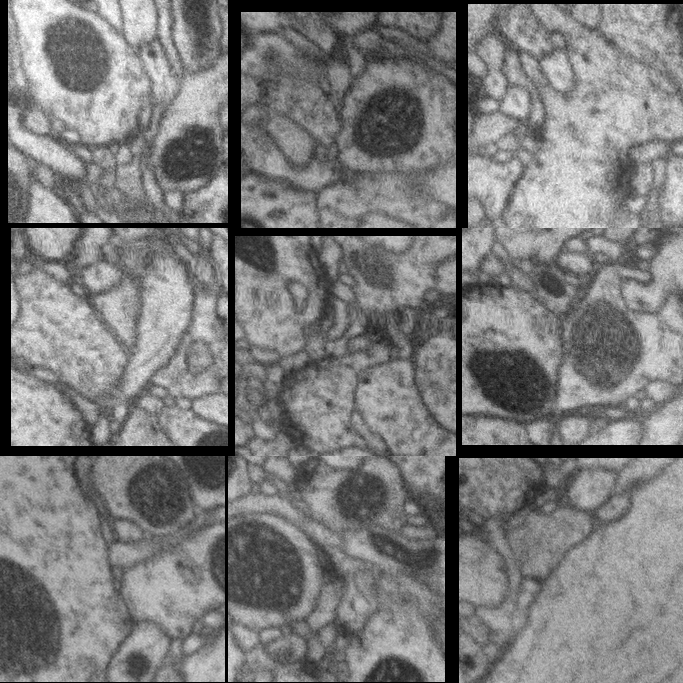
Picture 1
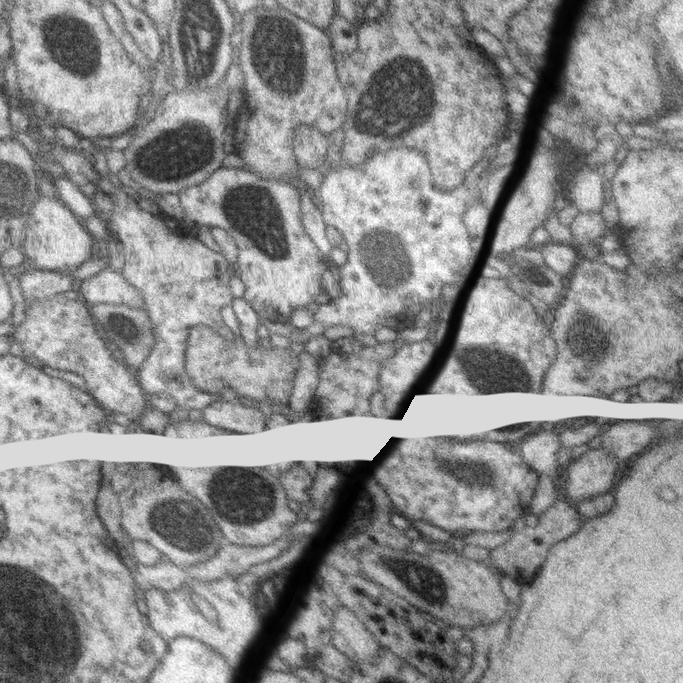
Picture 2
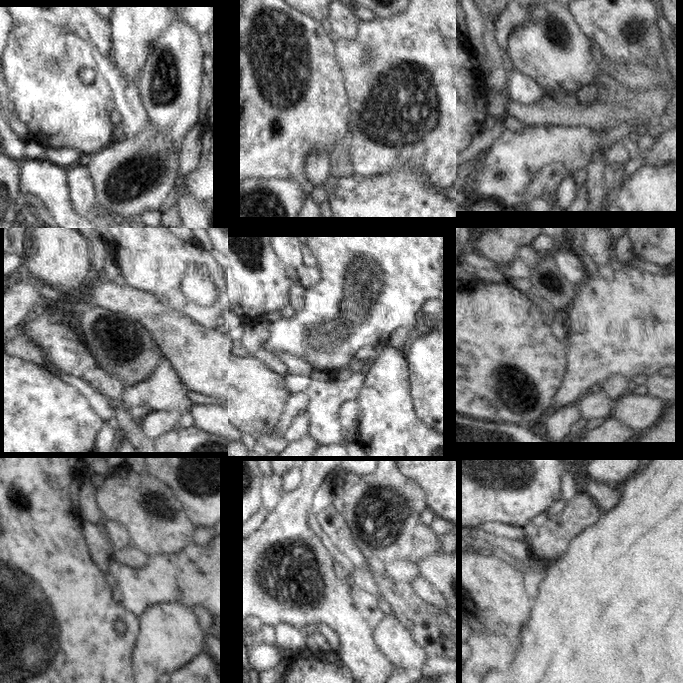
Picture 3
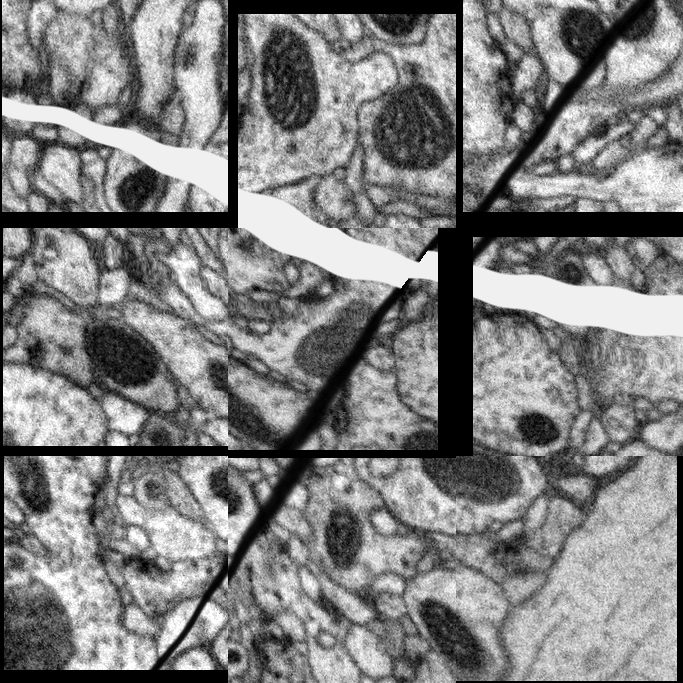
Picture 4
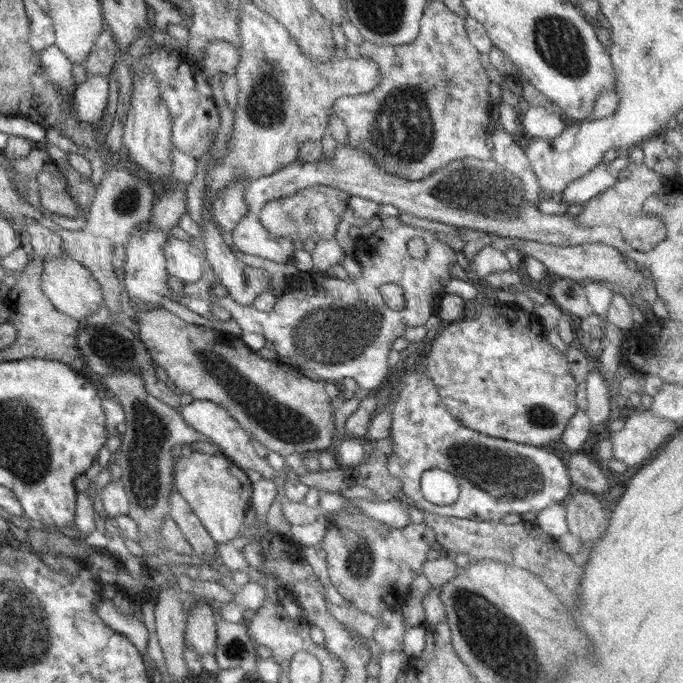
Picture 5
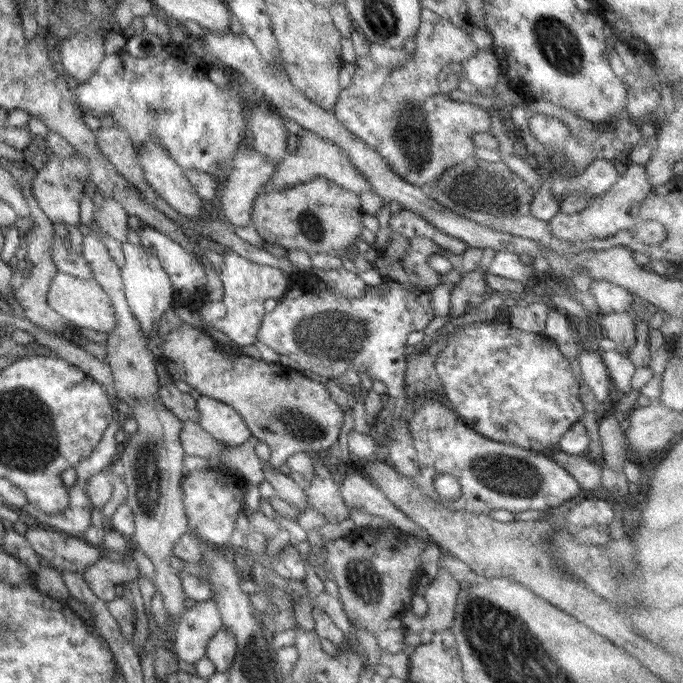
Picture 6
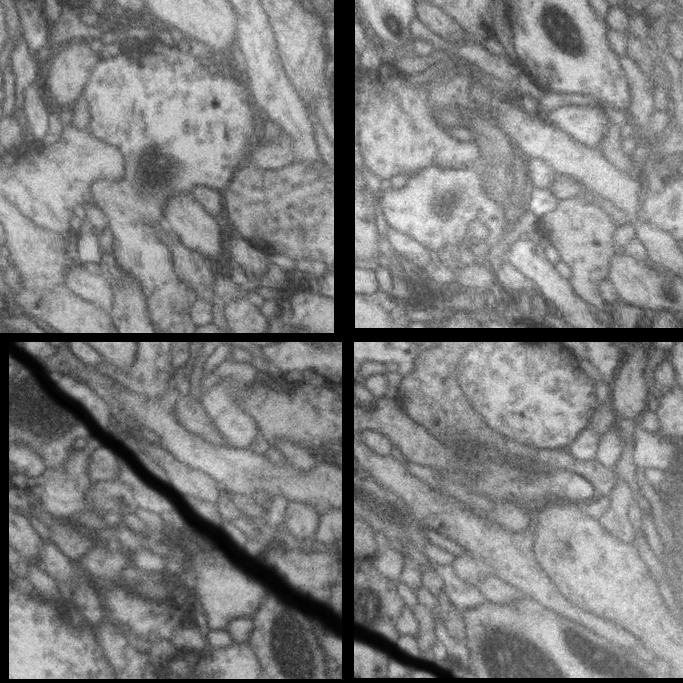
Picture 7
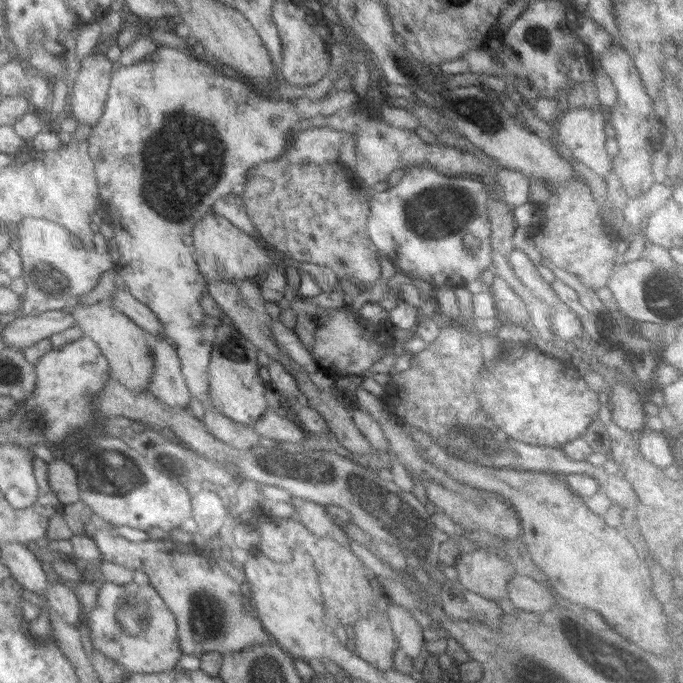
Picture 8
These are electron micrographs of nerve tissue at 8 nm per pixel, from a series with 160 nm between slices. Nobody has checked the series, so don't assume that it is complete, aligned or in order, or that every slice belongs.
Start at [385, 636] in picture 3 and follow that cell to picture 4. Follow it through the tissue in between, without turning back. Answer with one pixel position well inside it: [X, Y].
[366, 649]

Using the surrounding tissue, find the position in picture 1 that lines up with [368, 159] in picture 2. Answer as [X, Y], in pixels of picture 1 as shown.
[369, 180]

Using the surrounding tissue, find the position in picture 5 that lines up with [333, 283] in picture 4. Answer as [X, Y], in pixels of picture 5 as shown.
[344, 262]

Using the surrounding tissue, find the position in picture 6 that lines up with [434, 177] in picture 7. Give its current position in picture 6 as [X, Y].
[425, 187]

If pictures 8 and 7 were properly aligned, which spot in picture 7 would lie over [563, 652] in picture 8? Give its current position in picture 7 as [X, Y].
[565, 660]

